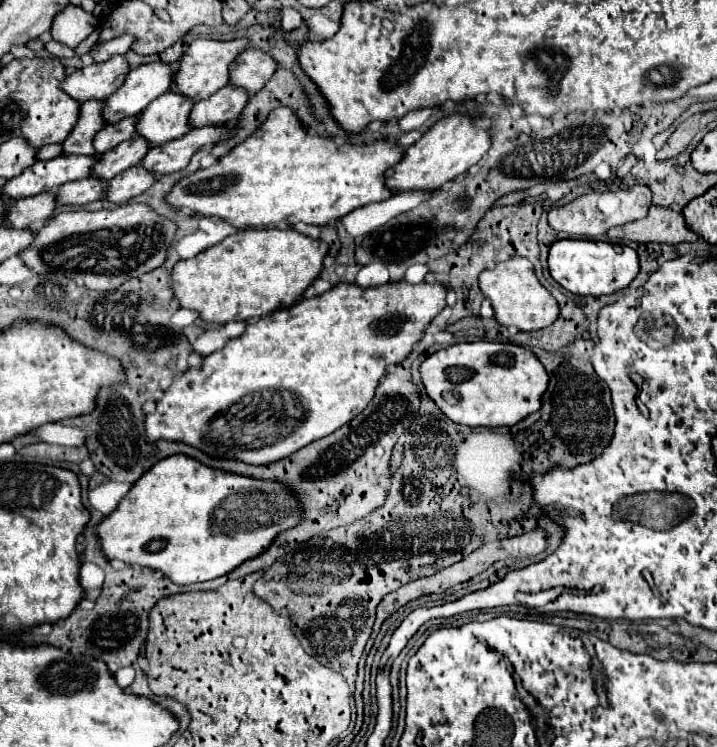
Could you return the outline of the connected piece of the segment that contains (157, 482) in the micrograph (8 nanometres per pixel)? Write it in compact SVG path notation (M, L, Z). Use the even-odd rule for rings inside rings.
M174 454L144 472L116 510L98 524L96 532L102 544L102 554L108 560L122 560L126 564L158 570L174 584L194 584L228 574L244 560L264 552L282 530L288 530L298 522L300 502L294 500L286 486L220 472L184 454Z

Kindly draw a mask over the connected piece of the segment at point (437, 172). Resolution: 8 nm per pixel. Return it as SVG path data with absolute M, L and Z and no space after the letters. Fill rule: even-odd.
M450 116L438 120L430 130L422 134L418 142L404 150L402 160L392 166L386 174L388 190L408 192L408 190L440 190L448 180L454 180L458 174L468 172L470 166L478 164L478 160L488 152L490 138L488 130L474 128L470 116Z

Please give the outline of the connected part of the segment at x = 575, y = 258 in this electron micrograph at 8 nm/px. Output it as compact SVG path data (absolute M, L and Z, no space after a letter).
M556 240L548 250L550 276L568 292L580 296L604 296L626 288L638 274L638 254L626 244L610 244L600 240Z

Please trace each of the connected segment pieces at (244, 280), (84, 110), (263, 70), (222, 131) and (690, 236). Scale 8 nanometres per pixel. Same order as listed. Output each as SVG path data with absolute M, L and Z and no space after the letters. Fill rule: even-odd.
M292 228L238 230L194 258L180 260L172 268L170 284L180 308L196 310L204 322L226 324L230 320L260 318L280 308L282 302L298 300L320 274L326 252L326 242L302 236Z
M88 100L80 104L80 116L72 132L68 134L68 140L62 144L62 156L66 154L84 154L84 156L94 156L96 150L92 148L92 138L94 134L104 128L104 118L102 118L102 104L98 100Z
M248 48L240 52L240 56L232 62L232 68L228 70L228 84L244 88L252 96L268 82L274 70L276 62L268 54L256 48Z
M208 126L208 128L194 128L182 138L170 140L168 144L162 146L152 146L148 148L144 160L140 160L140 166L144 170L154 172L156 176L172 174L188 166L192 154L204 146L204 144L216 144L220 140L228 138L228 130L222 126Z
M652 206L648 214L632 224L622 226L624 238L632 242L660 242L660 244L680 244L680 242L696 242L698 236L686 228L684 216L680 212L672 212L670 208Z

